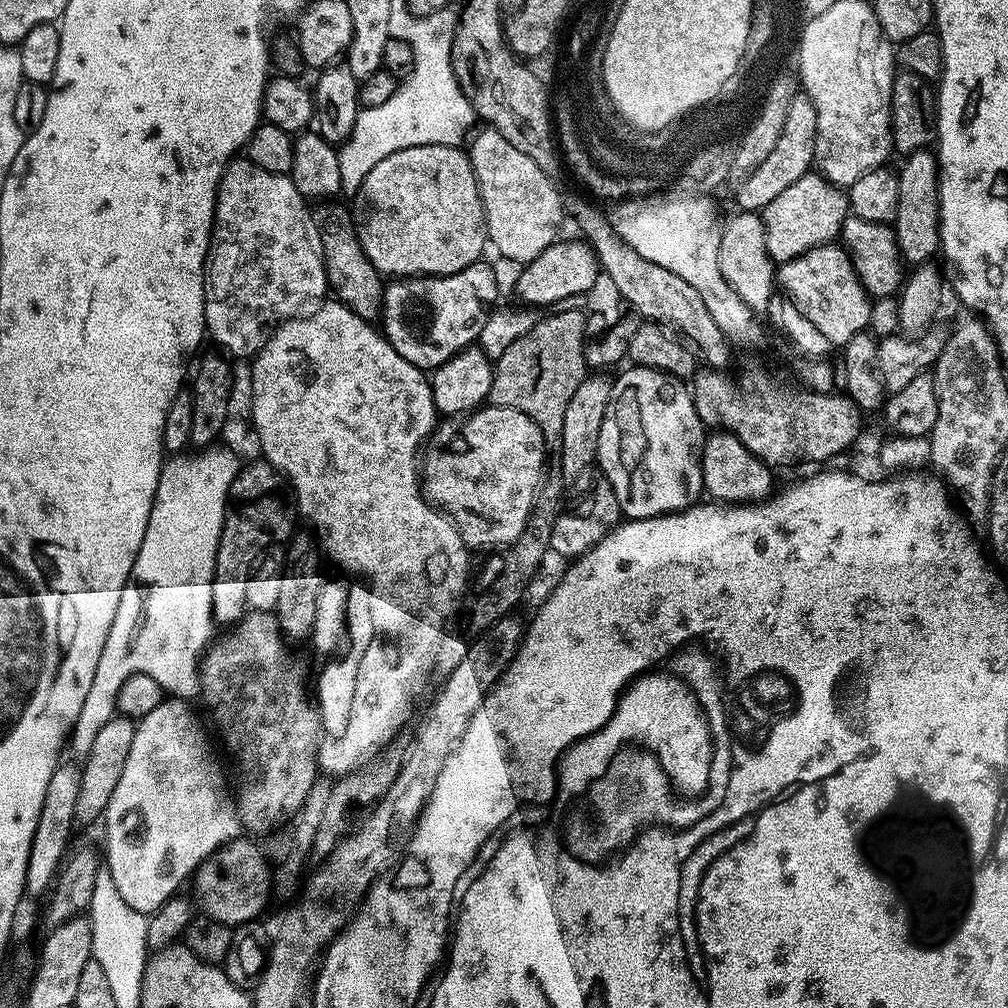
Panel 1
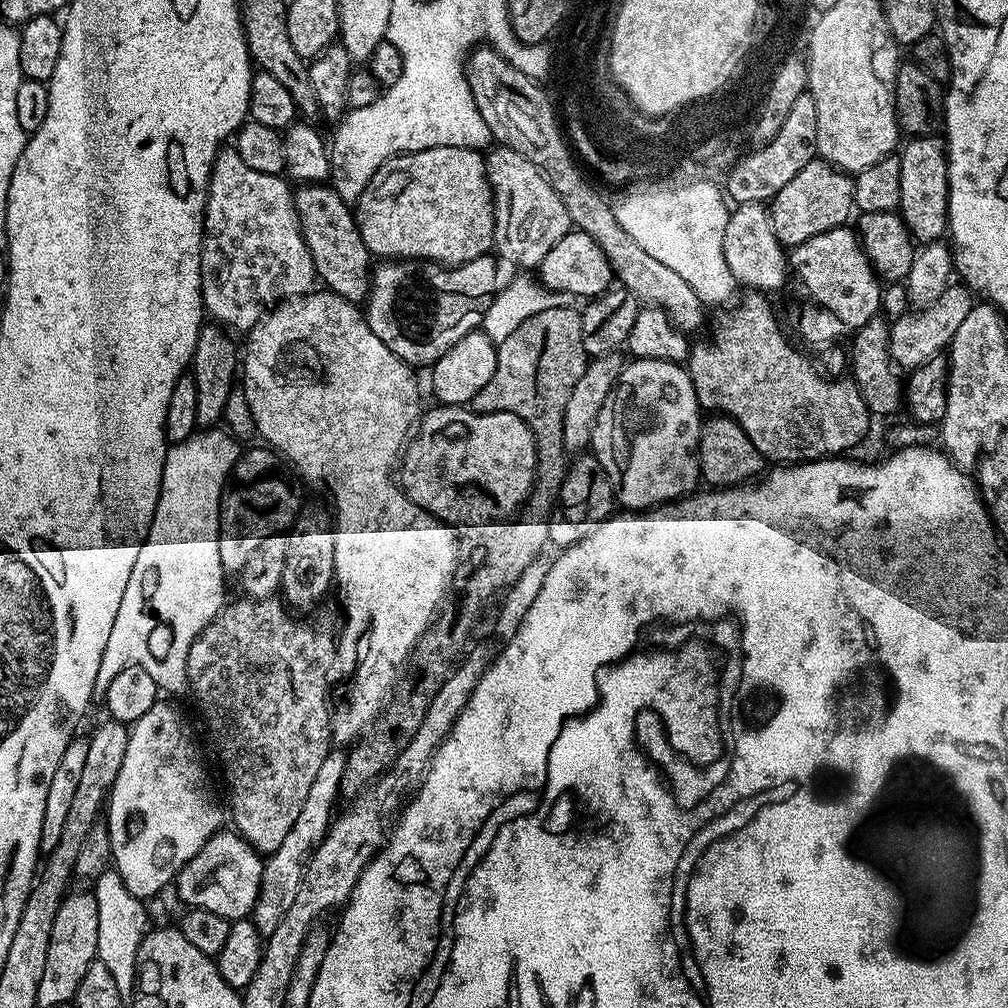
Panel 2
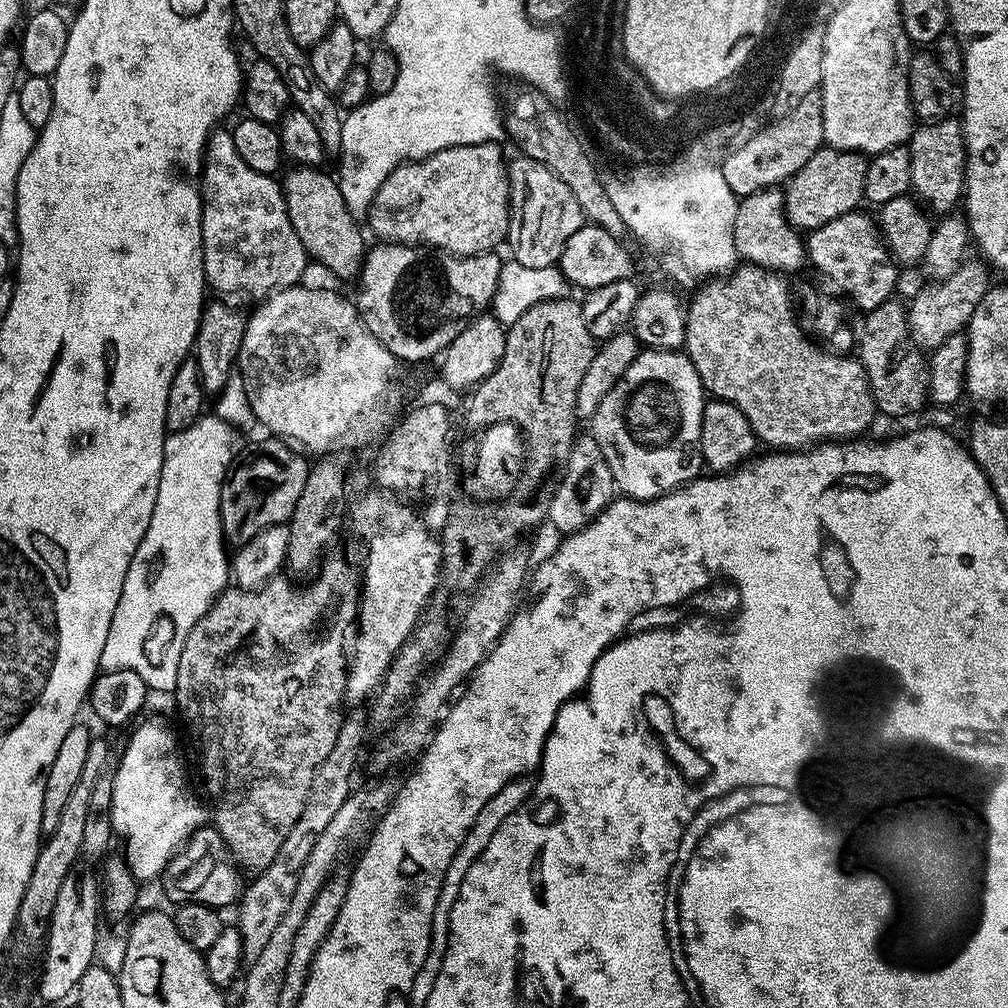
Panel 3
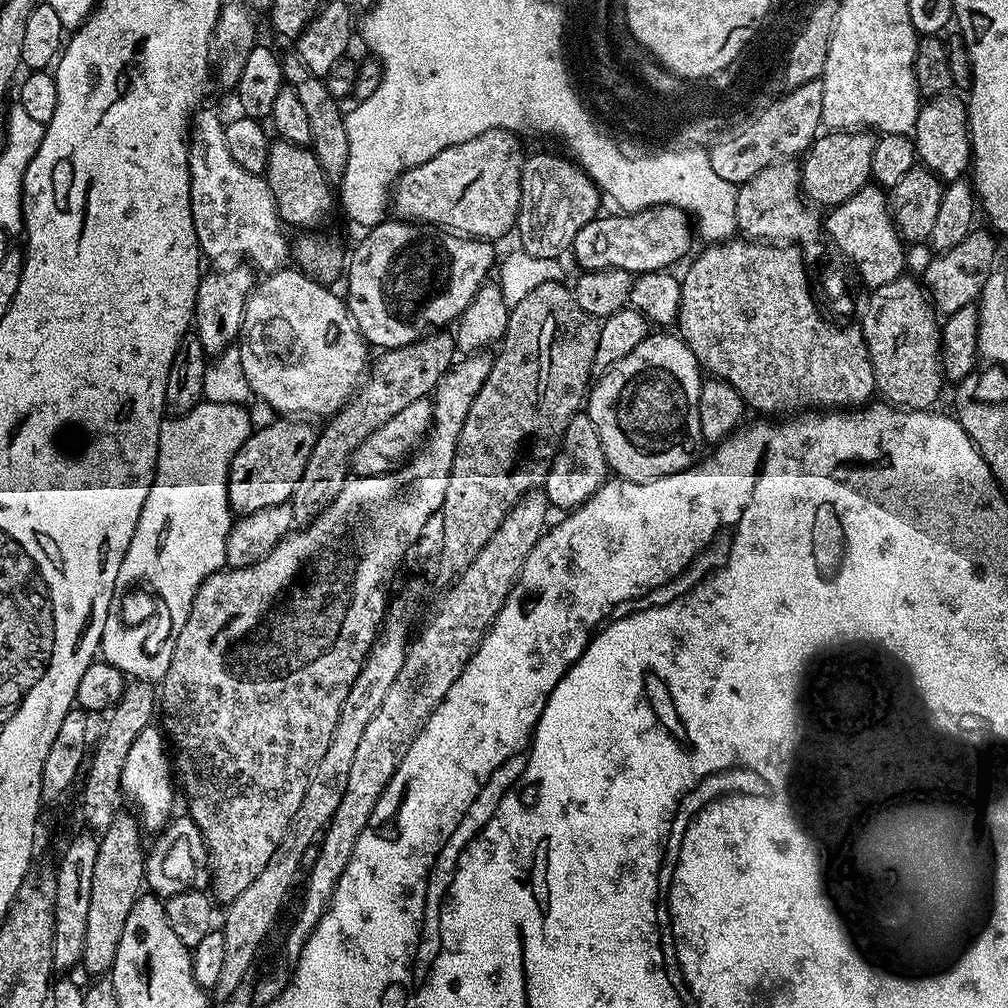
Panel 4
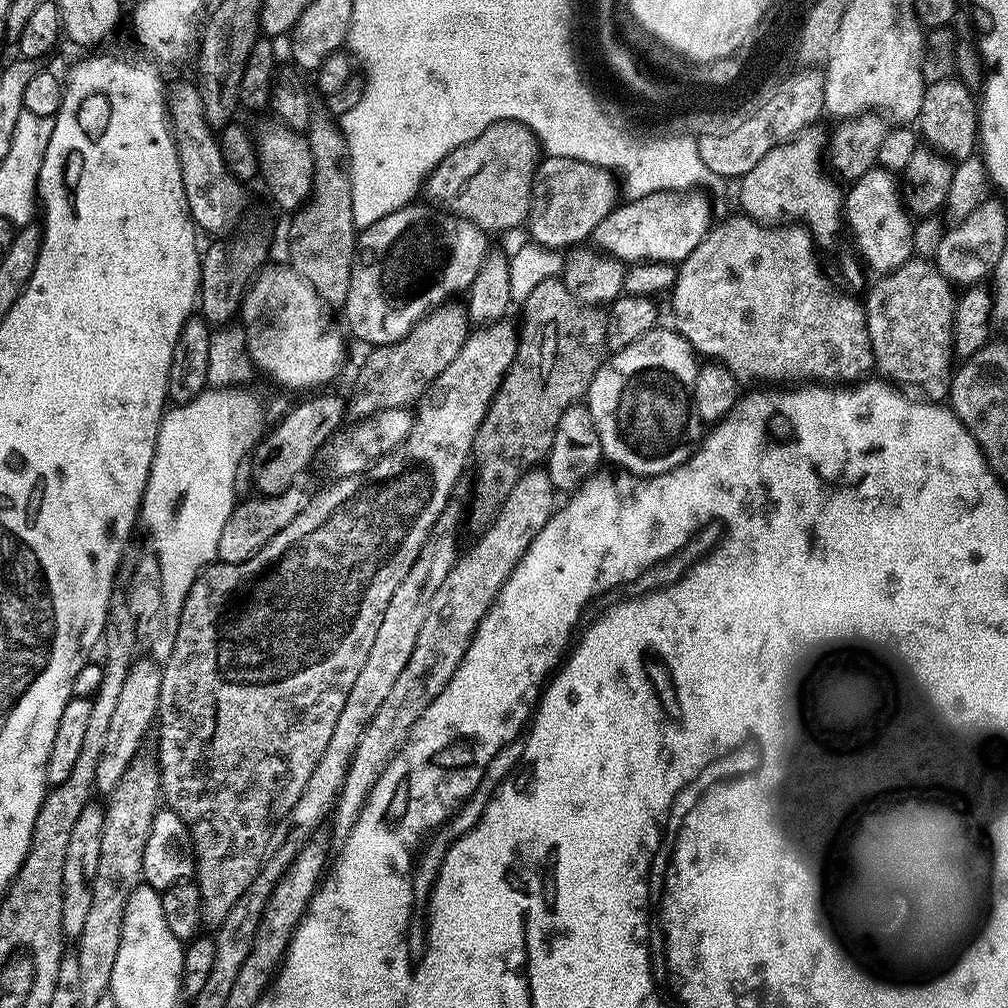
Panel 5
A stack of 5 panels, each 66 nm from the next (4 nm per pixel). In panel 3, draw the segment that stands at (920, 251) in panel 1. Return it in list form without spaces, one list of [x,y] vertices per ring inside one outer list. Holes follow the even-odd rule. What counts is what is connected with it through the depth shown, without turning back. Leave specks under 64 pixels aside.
[[[941,118],[924,122],[913,131],[906,147],[910,154],[911,191],[915,199],[929,213],[949,213],[954,204],[959,205],[964,188],[964,135],[959,119]]]

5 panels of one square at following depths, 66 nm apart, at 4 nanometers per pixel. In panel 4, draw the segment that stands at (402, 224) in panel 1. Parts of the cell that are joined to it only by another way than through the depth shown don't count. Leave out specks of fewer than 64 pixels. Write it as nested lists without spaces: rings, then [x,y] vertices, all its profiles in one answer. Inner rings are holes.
[[[495,128],[470,142],[462,142],[434,154],[426,162],[401,173],[394,184],[394,212],[399,219],[454,232],[473,240],[493,242],[517,227],[516,215],[522,212],[522,177],[526,152],[520,149],[517,133]]]

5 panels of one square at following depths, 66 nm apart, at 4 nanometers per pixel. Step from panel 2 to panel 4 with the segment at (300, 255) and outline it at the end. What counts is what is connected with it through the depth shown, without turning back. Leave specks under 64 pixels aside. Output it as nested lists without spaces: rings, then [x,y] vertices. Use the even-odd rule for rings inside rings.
[[[207,106],[201,107],[190,121],[190,210],[201,253],[213,269],[222,272],[245,262],[264,274],[279,272],[289,263],[290,240],[284,237],[286,228],[276,209],[274,194],[270,194],[264,176],[250,174],[250,170],[242,170],[234,162],[224,126],[225,121]]]

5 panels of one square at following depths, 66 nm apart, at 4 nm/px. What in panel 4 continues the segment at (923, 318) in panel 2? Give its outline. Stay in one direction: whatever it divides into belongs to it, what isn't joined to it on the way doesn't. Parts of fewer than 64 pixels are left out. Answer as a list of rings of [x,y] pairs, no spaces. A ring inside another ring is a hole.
[[[979,230],[969,232],[968,236],[962,238],[962,242],[958,242],[958,246],[954,246],[949,252],[939,253],[922,275],[927,295],[935,311],[949,314],[962,310],[962,306],[979,301],[982,286],[986,286],[986,278],[990,278],[997,264],[995,242],[986,233],[979,232]]]

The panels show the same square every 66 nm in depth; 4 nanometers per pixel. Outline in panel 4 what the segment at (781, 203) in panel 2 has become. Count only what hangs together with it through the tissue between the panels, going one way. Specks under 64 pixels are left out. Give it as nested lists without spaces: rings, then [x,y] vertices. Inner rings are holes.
[[[832,130],[827,134],[817,135],[811,148],[802,157],[800,186],[803,195],[809,201],[812,199],[813,205],[821,204],[824,210],[831,210],[837,204],[846,202],[846,198],[858,194],[858,190],[865,188],[872,180],[870,161],[874,159],[876,141],[877,137],[868,130],[853,130],[851,132]]]

